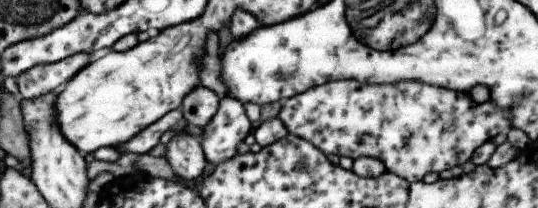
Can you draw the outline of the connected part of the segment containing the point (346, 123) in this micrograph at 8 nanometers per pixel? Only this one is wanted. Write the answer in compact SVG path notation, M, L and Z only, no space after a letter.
M336 81L307 89L283 101L278 117L290 134L307 139L320 151L328 155L351 157L373 157L381 159L388 172L399 175L408 183L422 180L426 173L438 174L451 170L456 165L464 165L481 145L491 142L500 132L510 128L511 116L496 109L491 102L478 104L470 95L458 95L454 91L432 87L416 81L402 81L394 85L360 85L354 81Z

